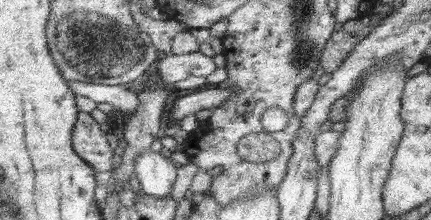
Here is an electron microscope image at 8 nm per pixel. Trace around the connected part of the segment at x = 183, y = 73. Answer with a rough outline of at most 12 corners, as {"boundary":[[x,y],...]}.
{"boundary":[[201,52],[166,56],[156,86],[207,78],[215,60]]}

